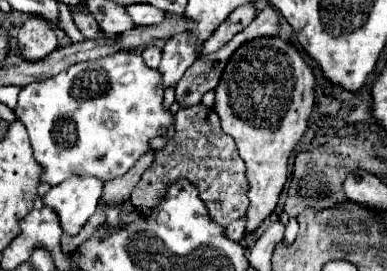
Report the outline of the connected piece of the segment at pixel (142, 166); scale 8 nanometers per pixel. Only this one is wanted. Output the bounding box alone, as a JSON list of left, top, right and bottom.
[101,150,155,204]

